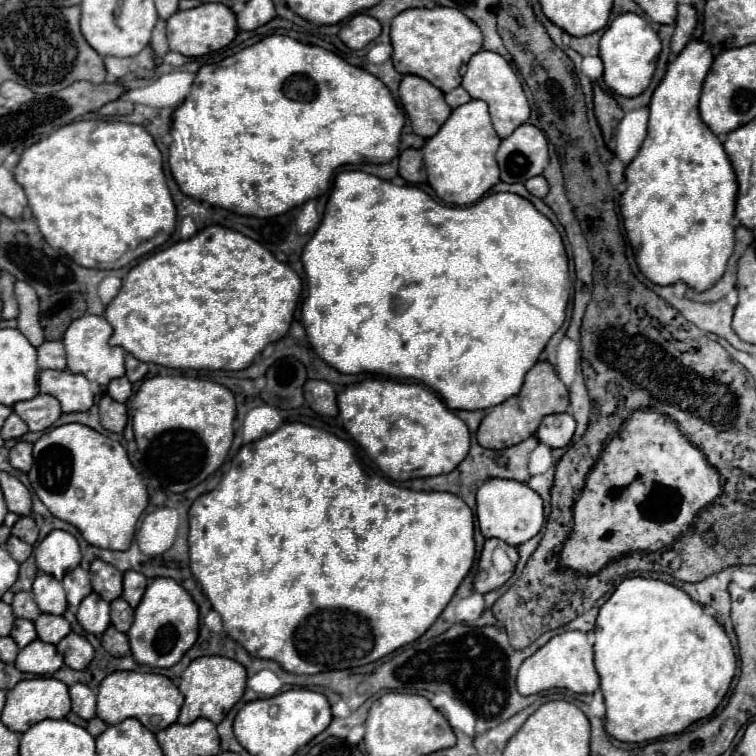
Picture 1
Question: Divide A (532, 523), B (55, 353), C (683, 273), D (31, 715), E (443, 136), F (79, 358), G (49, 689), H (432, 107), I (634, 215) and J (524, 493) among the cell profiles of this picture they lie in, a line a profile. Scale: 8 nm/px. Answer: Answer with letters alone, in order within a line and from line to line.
A J
B
C I
D G
E
F
H

